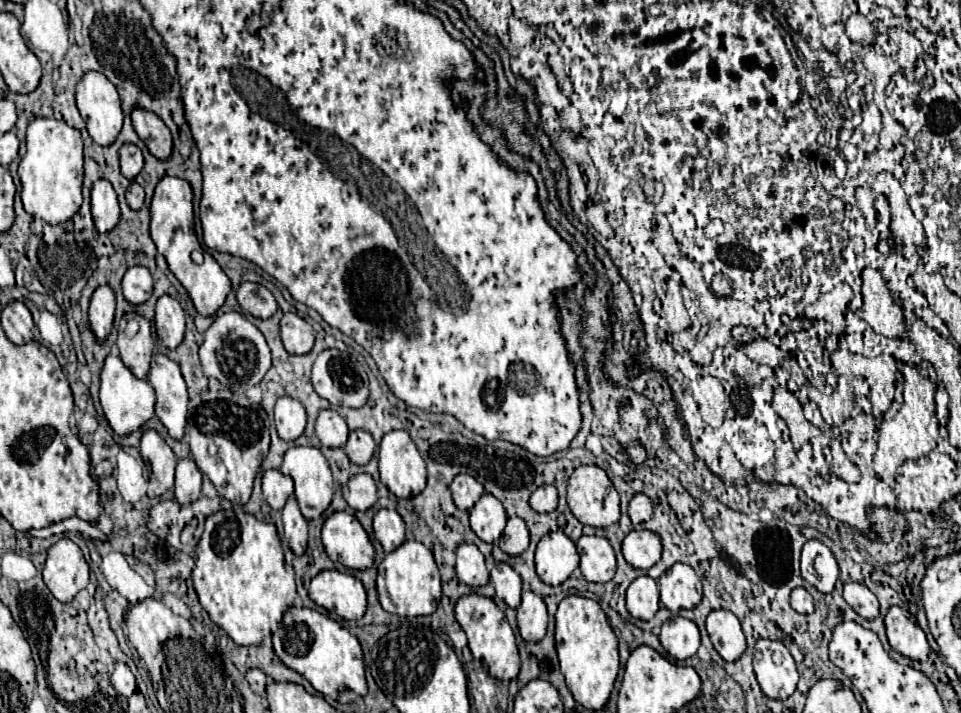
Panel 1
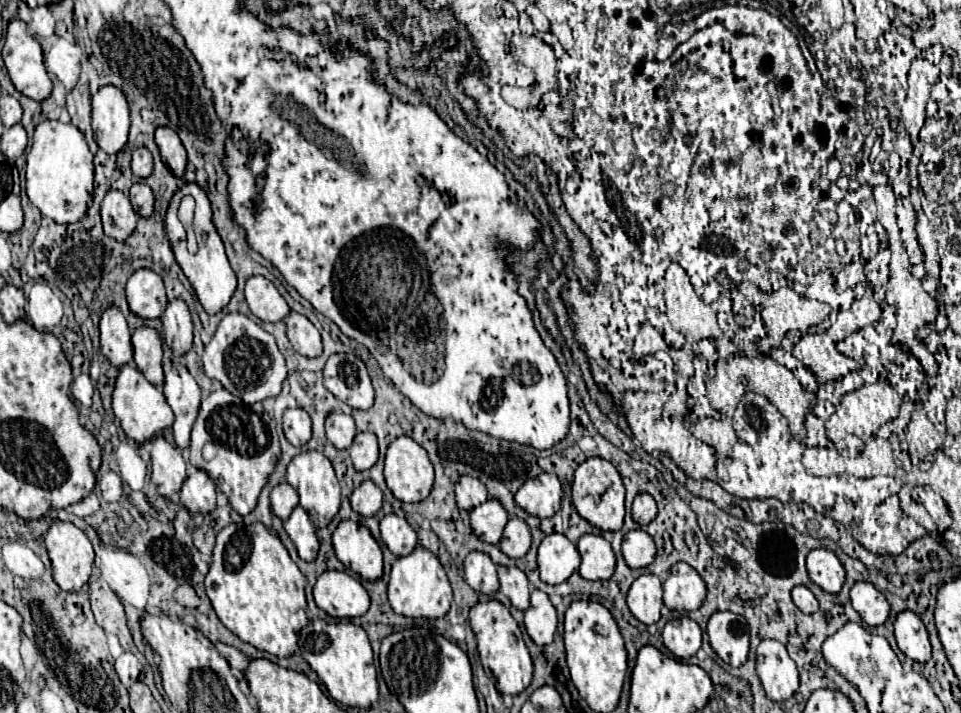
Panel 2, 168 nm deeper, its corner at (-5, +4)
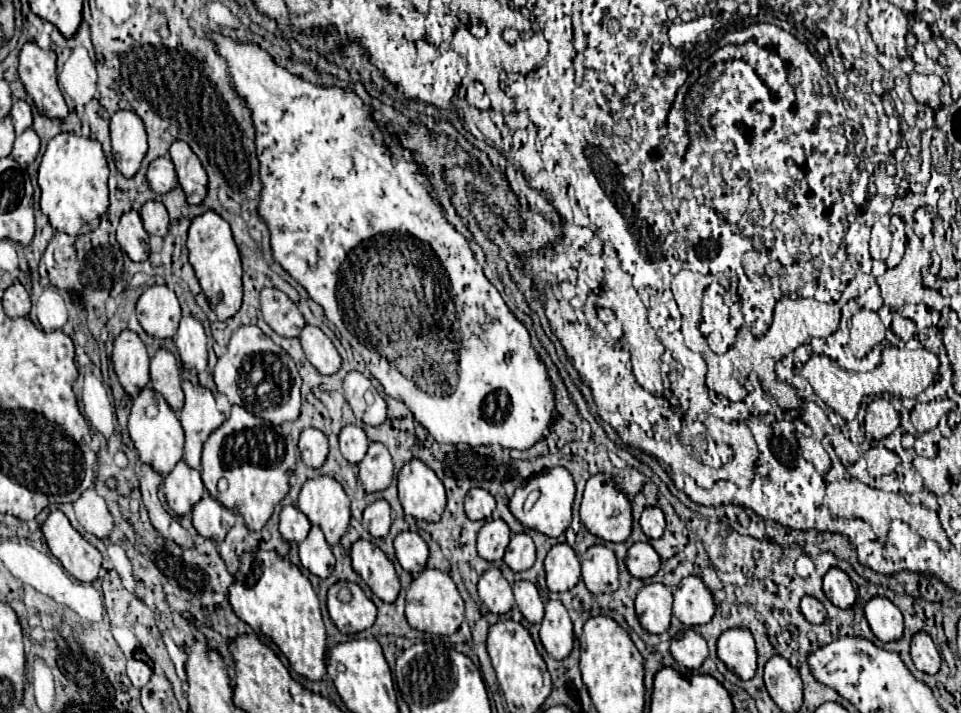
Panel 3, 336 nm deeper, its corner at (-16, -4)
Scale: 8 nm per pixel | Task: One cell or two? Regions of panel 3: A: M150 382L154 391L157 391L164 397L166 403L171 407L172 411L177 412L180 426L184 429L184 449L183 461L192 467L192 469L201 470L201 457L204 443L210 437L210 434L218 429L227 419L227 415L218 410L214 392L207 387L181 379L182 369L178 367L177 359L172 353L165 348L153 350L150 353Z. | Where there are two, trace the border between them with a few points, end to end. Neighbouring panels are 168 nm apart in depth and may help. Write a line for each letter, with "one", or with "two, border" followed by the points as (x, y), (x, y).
A: two, border (182, 381), (180, 386), (184, 395), (184, 404), (177, 412)

